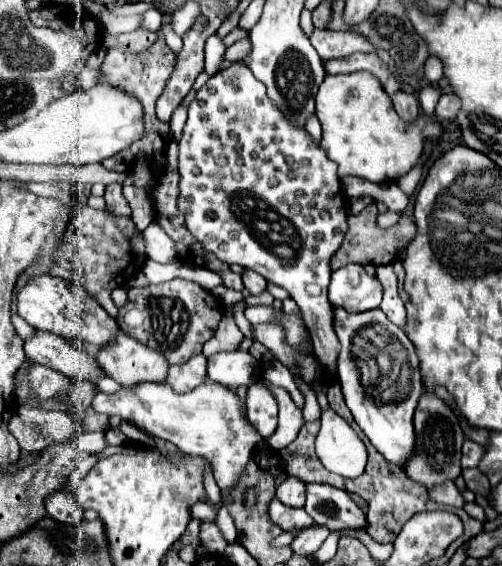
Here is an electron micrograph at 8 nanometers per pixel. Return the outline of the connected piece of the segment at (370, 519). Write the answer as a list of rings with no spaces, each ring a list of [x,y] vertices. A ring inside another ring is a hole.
[[[357,427],[355,433],[361,437],[361,441],[367,445],[367,453],[369,453],[369,463],[367,469],[361,477],[353,479],[353,481],[345,481],[343,489],[345,491],[353,491],[357,495],[361,495],[367,505],[367,533],[379,541],[379,543],[393,543],[401,531],[401,527],[415,515],[427,509],[447,509],[445,505],[435,505],[429,501],[427,505],[427,489],[423,485],[419,485],[417,481],[409,479],[405,471],[395,469],[395,465],[391,465],[389,461],[383,461],[381,453],[377,453],[377,449],[371,445],[371,441],[361,433],[361,429]]]

